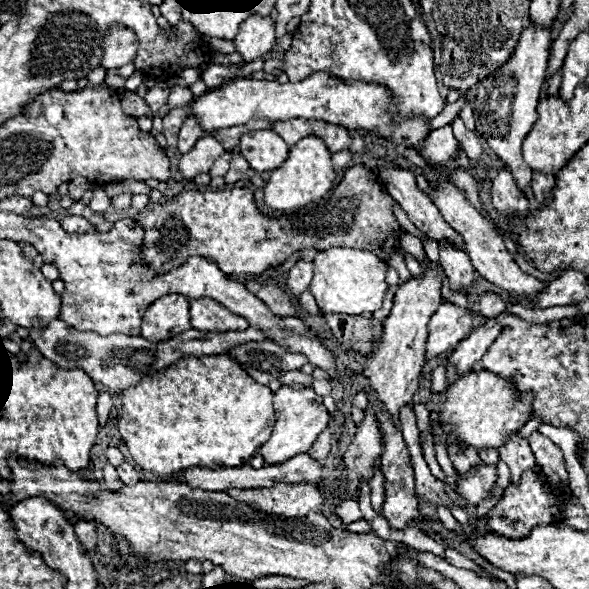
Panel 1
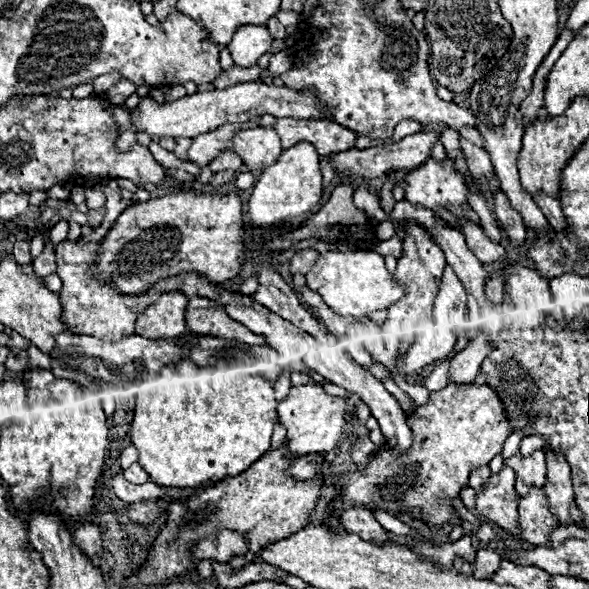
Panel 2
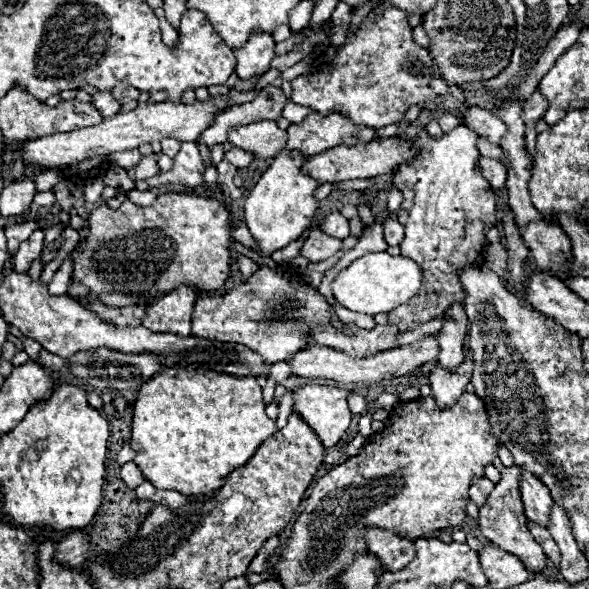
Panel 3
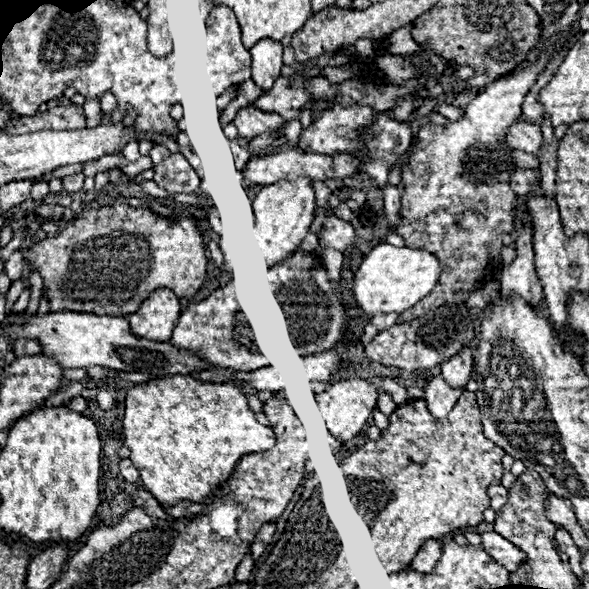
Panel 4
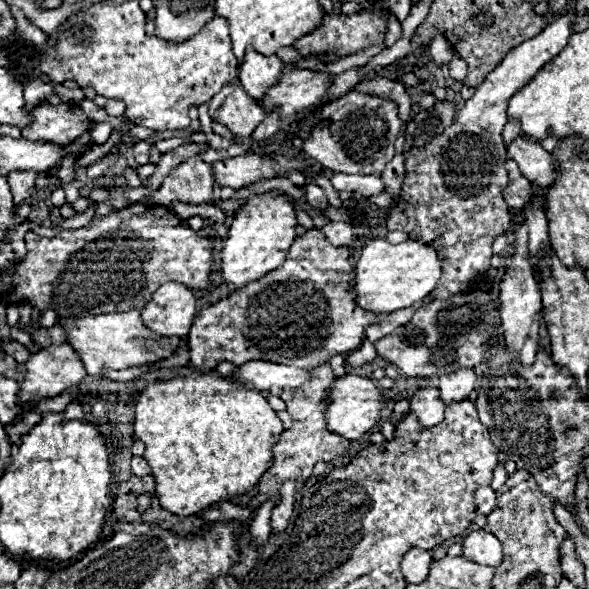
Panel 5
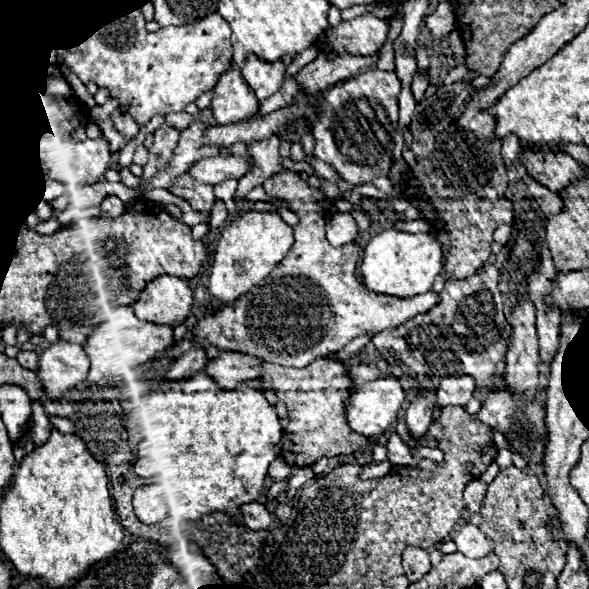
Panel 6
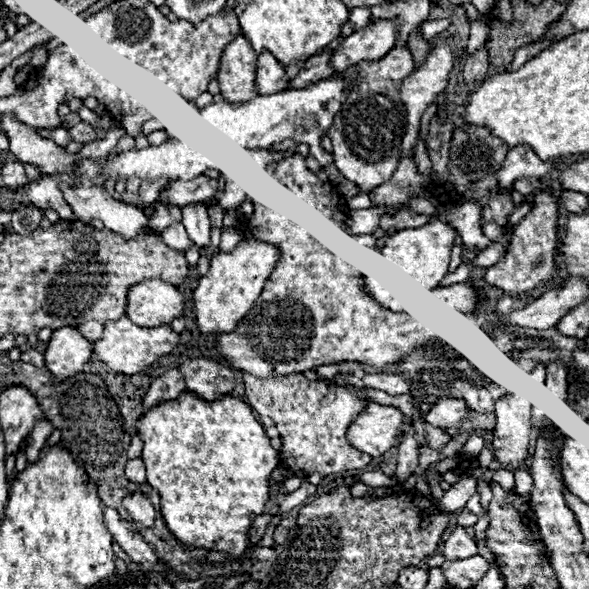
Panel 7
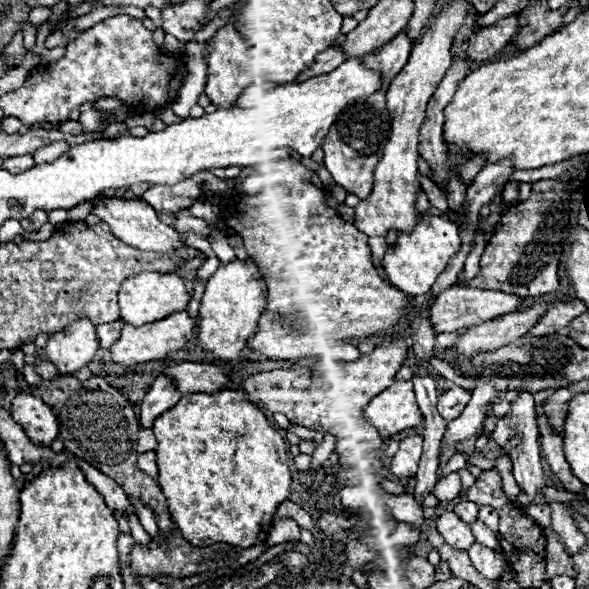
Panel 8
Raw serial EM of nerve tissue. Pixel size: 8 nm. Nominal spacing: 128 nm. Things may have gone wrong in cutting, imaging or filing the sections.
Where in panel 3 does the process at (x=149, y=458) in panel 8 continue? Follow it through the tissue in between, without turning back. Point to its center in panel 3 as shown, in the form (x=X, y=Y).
(x=133, y=476)

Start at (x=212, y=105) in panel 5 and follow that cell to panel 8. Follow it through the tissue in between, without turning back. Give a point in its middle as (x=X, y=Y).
(x=284, y=28)

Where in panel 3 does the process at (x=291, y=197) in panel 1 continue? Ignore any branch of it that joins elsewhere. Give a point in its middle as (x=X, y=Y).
(x=281, y=206)

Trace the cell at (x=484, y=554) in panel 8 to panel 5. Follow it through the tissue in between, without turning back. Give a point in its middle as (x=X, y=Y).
(x=453, y=582)

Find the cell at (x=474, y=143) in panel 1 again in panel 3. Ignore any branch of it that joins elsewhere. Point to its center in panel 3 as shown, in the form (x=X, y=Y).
(x=495, y=172)

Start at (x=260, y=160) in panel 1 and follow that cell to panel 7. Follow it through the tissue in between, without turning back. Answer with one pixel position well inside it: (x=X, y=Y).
(x=239, y=62)

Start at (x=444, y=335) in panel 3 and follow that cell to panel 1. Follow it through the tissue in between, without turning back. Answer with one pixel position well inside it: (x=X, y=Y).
(x=457, y=264)

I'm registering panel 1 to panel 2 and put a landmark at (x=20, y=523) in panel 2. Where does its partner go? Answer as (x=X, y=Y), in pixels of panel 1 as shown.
(x=15, y=524)

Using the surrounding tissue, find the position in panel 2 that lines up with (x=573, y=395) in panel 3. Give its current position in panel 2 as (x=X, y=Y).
(x=578, y=394)

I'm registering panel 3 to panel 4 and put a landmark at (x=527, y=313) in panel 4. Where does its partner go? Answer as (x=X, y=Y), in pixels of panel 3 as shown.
(x=523, y=314)

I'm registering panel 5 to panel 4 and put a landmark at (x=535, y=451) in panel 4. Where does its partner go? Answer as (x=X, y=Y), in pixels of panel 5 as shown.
(x=529, y=453)

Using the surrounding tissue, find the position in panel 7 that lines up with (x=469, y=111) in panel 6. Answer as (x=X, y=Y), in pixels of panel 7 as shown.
(x=476, y=108)

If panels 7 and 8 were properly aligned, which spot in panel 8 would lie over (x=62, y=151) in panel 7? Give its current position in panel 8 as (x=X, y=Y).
(x=70, y=148)

